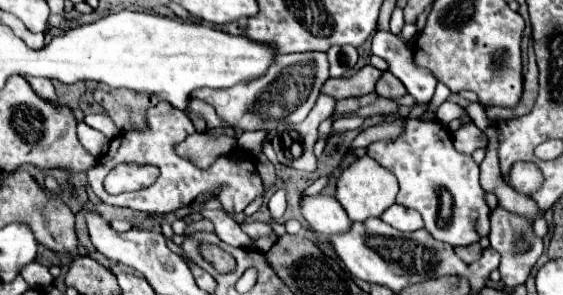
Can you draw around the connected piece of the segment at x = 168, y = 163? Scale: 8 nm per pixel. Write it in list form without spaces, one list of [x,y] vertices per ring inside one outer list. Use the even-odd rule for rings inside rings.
[[[160,101],[158,105],[154,105],[154,107],[147,110],[146,117],[148,121],[148,131],[146,133],[132,131],[132,133],[124,133],[124,135],[114,137],[110,141],[108,153],[104,157],[100,157],[96,161],[96,165],[88,171],[88,183],[90,183],[92,191],[102,199],[102,203],[130,207],[130,209],[146,211],[146,213],[170,213],[170,211],[176,211],[180,207],[190,205],[200,193],[214,191],[214,189],[220,187],[218,199],[220,199],[224,211],[230,213],[230,215],[238,215],[246,209],[248,203],[252,203],[258,195],[264,193],[264,187],[262,187],[262,181],[258,177],[256,165],[252,163],[250,157],[244,159],[242,155],[236,157],[236,153],[230,153],[230,155],[220,157],[208,169],[198,169],[196,165],[192,165],[190,161],[186,161],[186,159],[182,159],[174,153],[174,145],[184,141],[186,135],[194,133],[194,125],[192,125],[192,121],[188,119],[186,113],[174,111],[172,105],[168,105],[166,101]],[[124,161],[158,165],[158,169],[160,169],[158,181],[154,185],[146,187],[146,189],[140,189],[140,191],[130,191],[130,193],[120,193],[120,195],[106,193],[106,189],[102,185],[104,177],[108,175],[110,169],[114,169],[118,163],[124,163]]]

